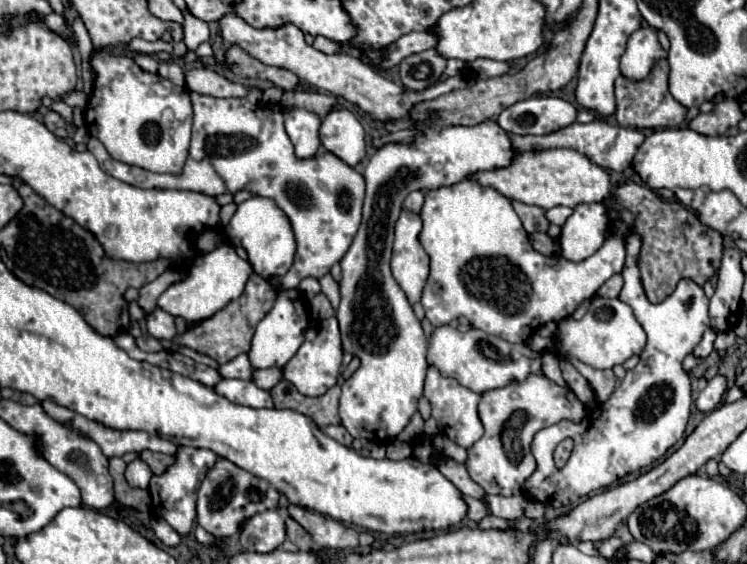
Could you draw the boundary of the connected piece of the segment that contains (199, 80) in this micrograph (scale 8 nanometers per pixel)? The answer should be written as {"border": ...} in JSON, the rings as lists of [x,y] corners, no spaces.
{"border":[[[195,67],[195,69],[187,71],[185,83],[187,83],[187,89],[191,89],[195,93],[203,93],[203,95],[213,95],[213,97],[245,97],[253,89],[249,85],[235,83],[207,67],[203,67],[203,69]]]}

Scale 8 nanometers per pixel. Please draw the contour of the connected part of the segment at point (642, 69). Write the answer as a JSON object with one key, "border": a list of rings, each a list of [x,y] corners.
{"border":[[[641,27],[627,41],[627,49],[621,57],[621,73],[627,79],[645,79],[649,67],[661,57],[667,57],[667,51],[661,47],[655,31],[651,27]]]}

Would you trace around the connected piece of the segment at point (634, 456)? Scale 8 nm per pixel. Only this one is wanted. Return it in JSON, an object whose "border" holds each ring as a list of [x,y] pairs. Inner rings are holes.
{"border":[[[635,231],[625,237],[625,249],[625,285],[619,299],[633,309],[637,321],[647,333],[647,345],[639,355],[641,359],[637,367],[627,371],[607,403],[591,409],[579,423],[563,419],[535,433],[531,441],[531,453],[535,457],[537,469],[525,481],[525,497],[529,501],[539,499],[549,511],[569,509],[577,505],[579,499],[613,485],[627,473],[635,473],[653,465],[685,433],[693,399],[691,379],[689,373],[683,371],[683,359],[695,349],[703,333],[709,329],[709,299],[705,297],[701,285],[691,279],[681,279],[667,299],[657,305],[649,303],[639,279],[641,237]],[[565,437],[571,437],[575,441],[575,447],[571,453],[571,461],[567,461],[565,467],[559,471],[553,463],[553,449]]]}

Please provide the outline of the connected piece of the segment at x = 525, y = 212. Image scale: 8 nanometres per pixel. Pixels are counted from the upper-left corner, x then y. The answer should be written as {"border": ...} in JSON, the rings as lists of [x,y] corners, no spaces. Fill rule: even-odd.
{"border":[[[511,201],[513,209],[517,211],[525,231],[529,235],[533,235],[533,231],[547,231],[549,229],[549,221],[545,217],[545,211],[541,207],[533,207],[533,205],[525,205],[521,201]]]}

